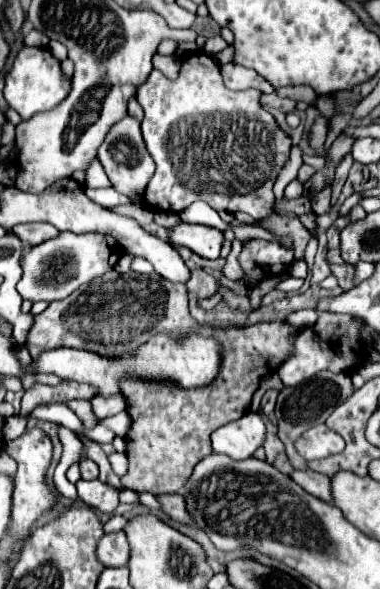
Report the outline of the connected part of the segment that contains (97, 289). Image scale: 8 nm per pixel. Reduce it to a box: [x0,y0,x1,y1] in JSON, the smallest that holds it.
[25,271,197,357]

